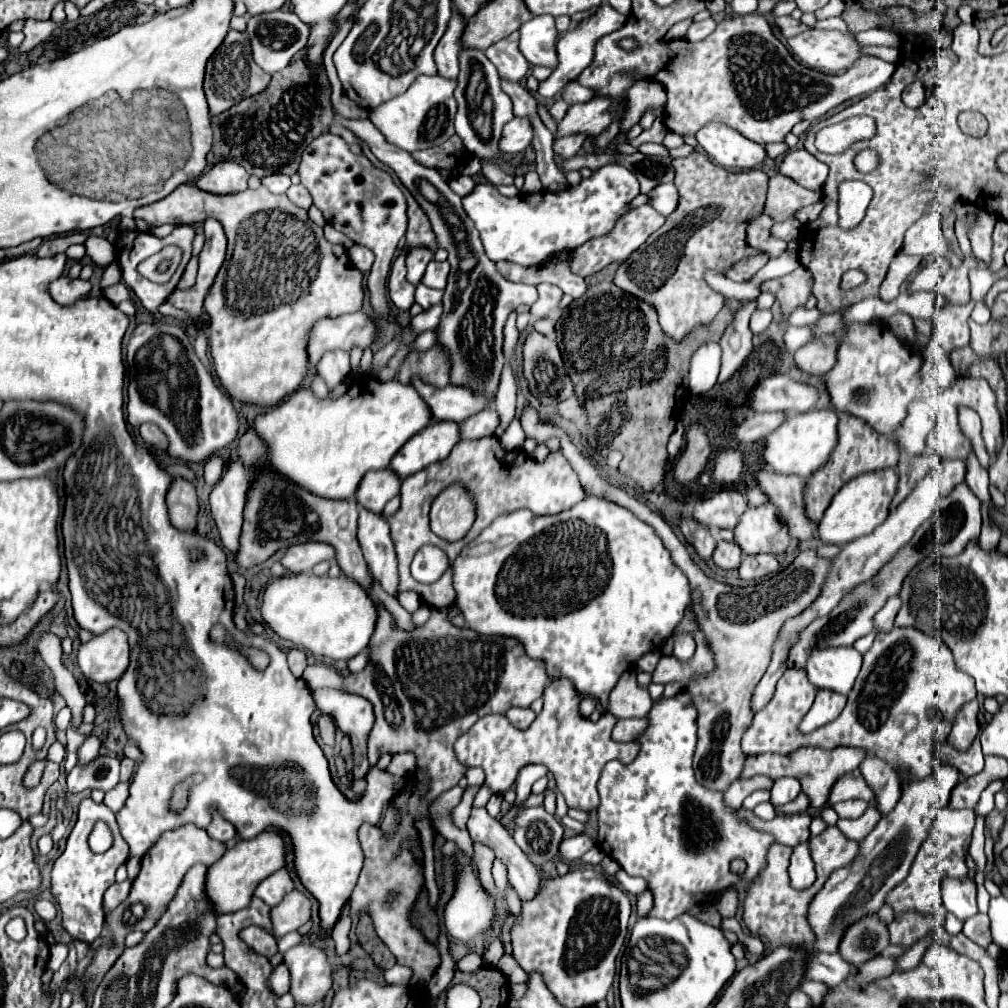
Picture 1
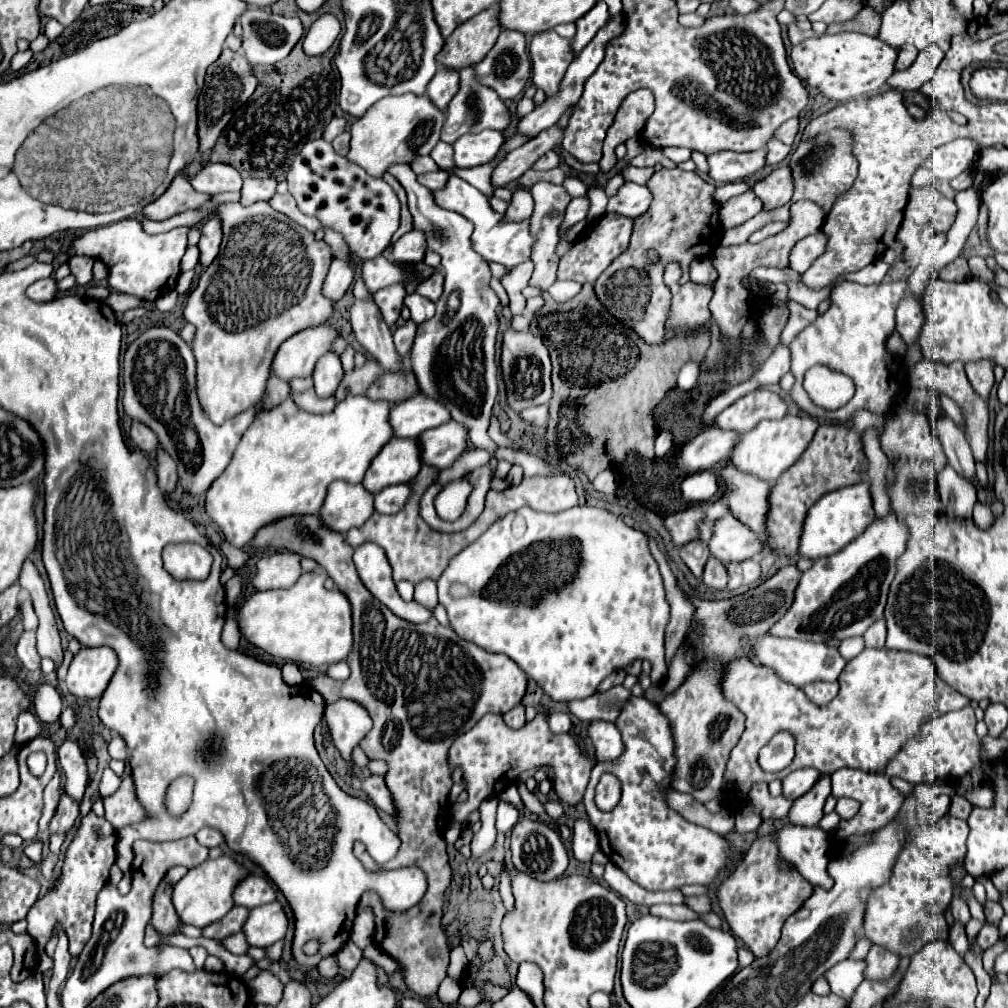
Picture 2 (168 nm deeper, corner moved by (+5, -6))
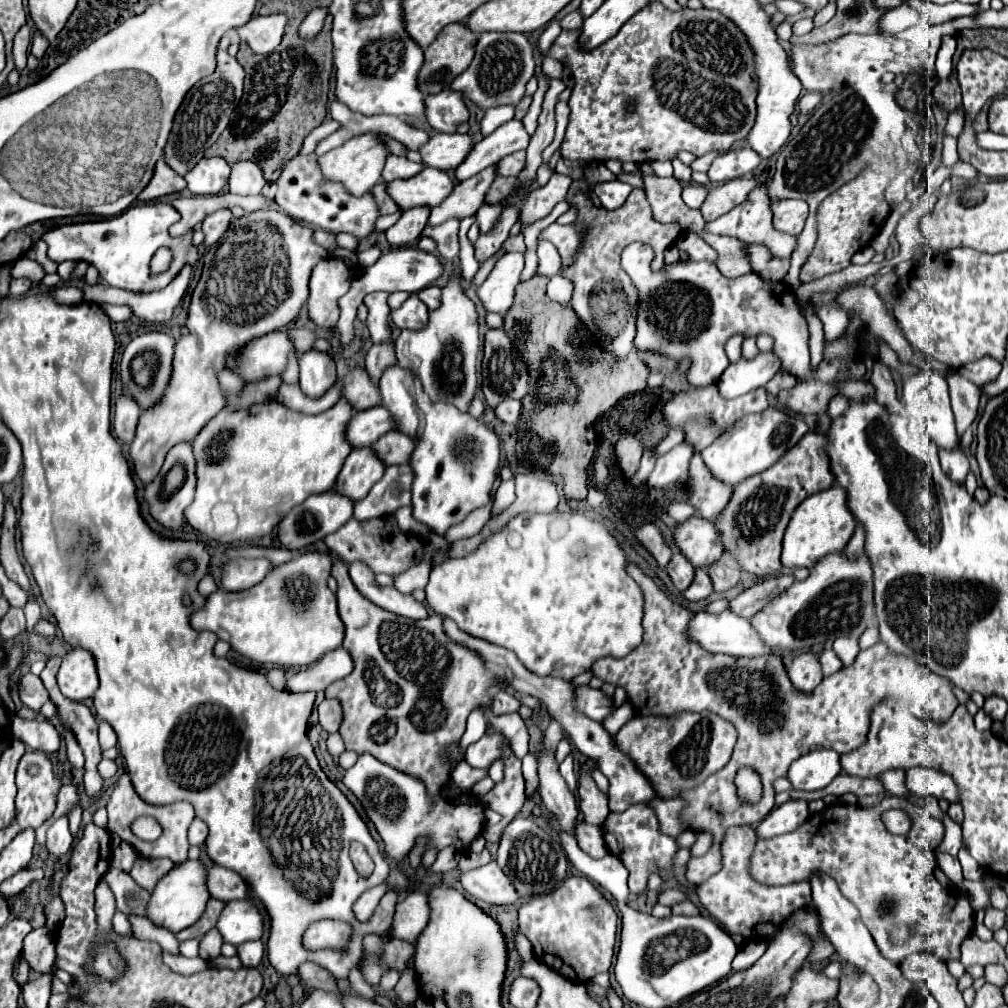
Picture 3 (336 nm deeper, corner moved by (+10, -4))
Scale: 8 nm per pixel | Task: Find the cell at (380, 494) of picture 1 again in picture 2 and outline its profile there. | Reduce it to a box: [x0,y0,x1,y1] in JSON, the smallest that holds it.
[319,482,375,534]

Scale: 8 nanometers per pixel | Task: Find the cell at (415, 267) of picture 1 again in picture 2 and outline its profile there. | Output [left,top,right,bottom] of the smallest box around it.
[391,230,427,266]

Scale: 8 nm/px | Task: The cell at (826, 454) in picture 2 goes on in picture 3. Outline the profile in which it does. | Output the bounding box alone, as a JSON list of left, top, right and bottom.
[714,432,836,576]

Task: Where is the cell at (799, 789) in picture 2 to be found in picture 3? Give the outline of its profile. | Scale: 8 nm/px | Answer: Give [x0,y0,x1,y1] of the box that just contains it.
[786,750,840,790]

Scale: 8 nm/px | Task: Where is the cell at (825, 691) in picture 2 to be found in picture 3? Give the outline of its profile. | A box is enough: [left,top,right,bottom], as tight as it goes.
[788,652,824,692]

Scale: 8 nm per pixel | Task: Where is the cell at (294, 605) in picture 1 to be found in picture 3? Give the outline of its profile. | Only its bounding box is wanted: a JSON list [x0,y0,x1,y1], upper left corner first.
[192,552,344,668]

